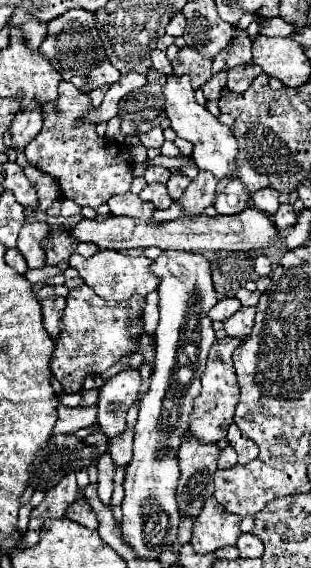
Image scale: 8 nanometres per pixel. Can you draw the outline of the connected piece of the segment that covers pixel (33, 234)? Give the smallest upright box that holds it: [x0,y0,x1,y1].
[17,222,49,268]

